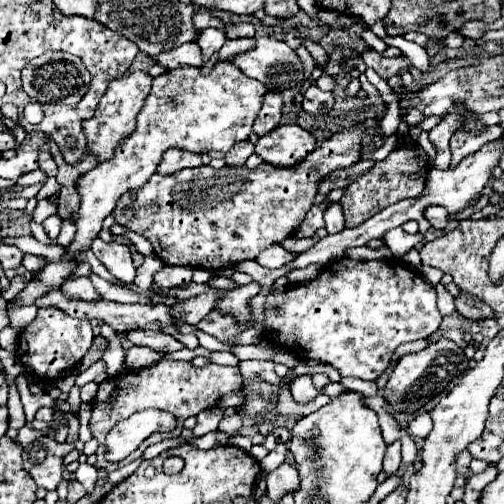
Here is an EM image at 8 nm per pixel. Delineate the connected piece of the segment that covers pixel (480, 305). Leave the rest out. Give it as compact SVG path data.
M462 293L458 299L456 299L456 309L466 317L466 319L472 319L472 321L480 321L480 319L490 319L490 317L496 317L494 311L480 299L476 297L470 297L466 293Z

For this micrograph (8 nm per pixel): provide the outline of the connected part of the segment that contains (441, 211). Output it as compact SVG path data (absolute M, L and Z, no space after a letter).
M432 205L432 207L426 209L426 219L428 219L428 223L430 223L432 227L436 227L436 229L446 229L448 223L450 223L448 217L450 217L450 215L448 215L446 209L440 207L440 205Z

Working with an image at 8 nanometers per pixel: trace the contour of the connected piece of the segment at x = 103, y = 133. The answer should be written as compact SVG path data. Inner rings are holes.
M130 71L130 73L118 75L112 81L108 81L108 89L100 97L94 117L84 121L88 153L94 153L98 157L98 161L106 161L114 155L118 141L122 141L122 137L126 137L134 131L136 113L142 109L146 97L150 95L150 89L152 89L152 77L144 71Z

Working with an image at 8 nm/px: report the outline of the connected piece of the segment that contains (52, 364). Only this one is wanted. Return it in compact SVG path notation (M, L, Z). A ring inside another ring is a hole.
M44 307L38 309L36 319L20 333L18 359L24 365L24 369L28 369L36 379L40 379L42 383L50 383L78 365L78 361L90 349L92 339L94 333L86 319L74 319L62 313L62 309Z

